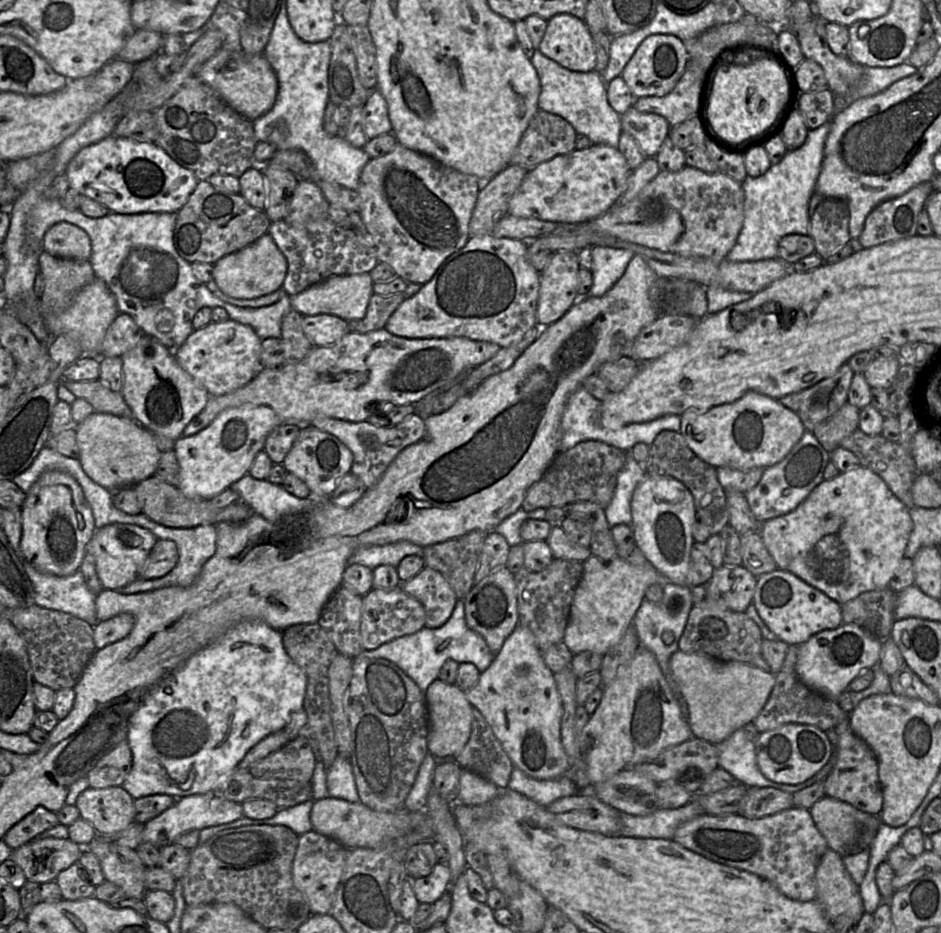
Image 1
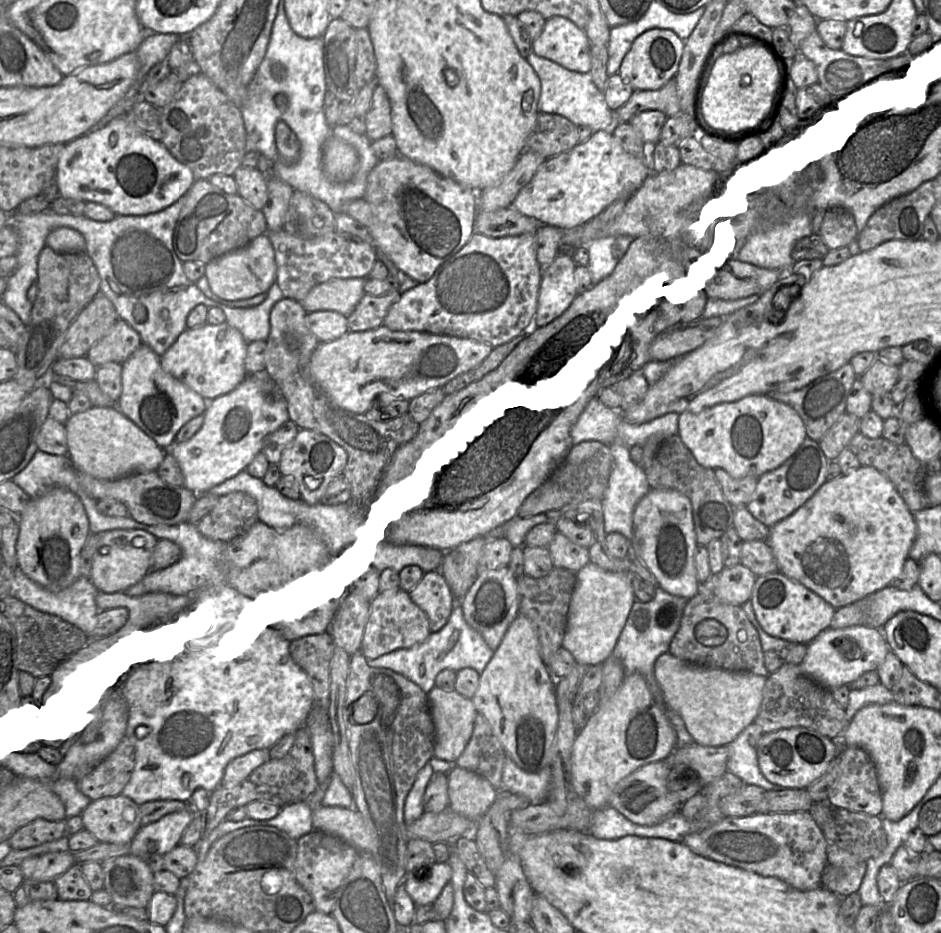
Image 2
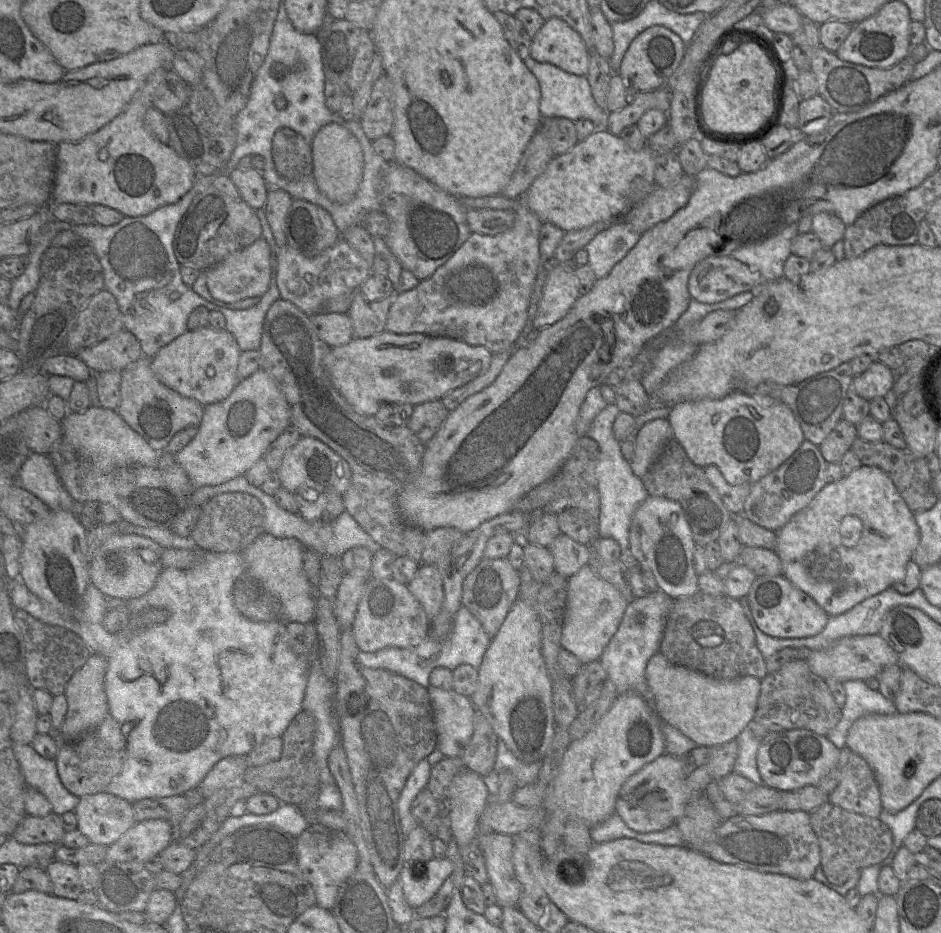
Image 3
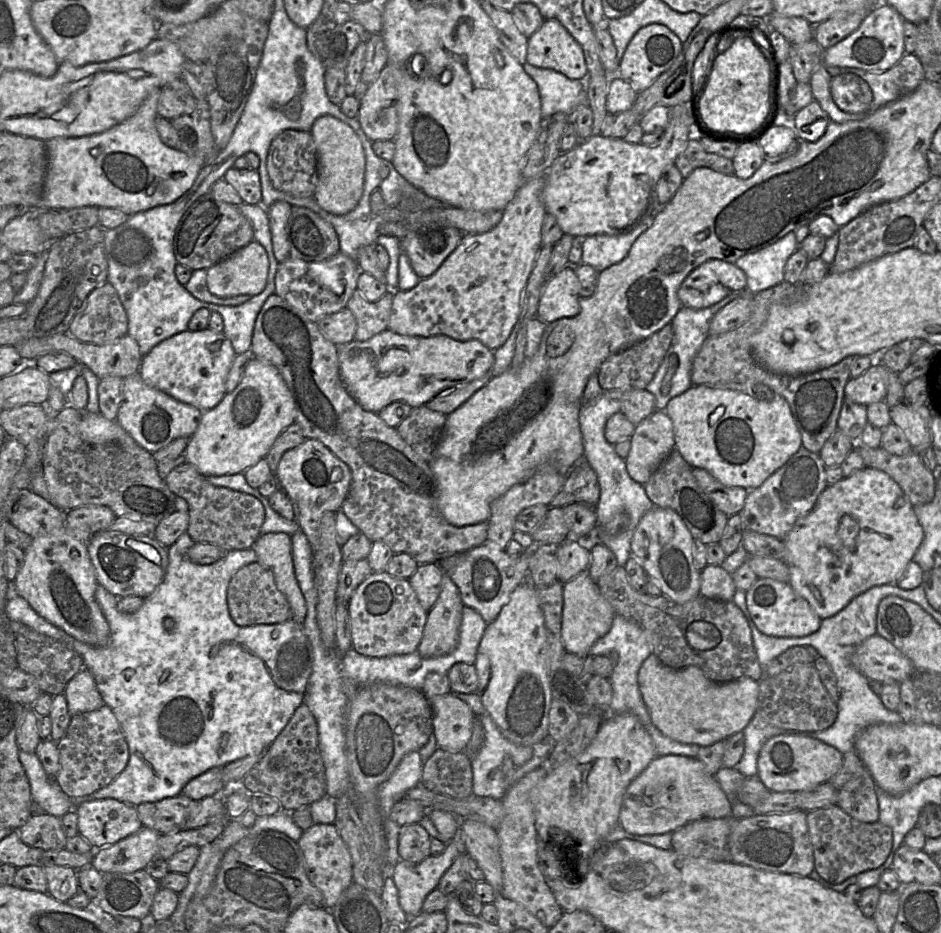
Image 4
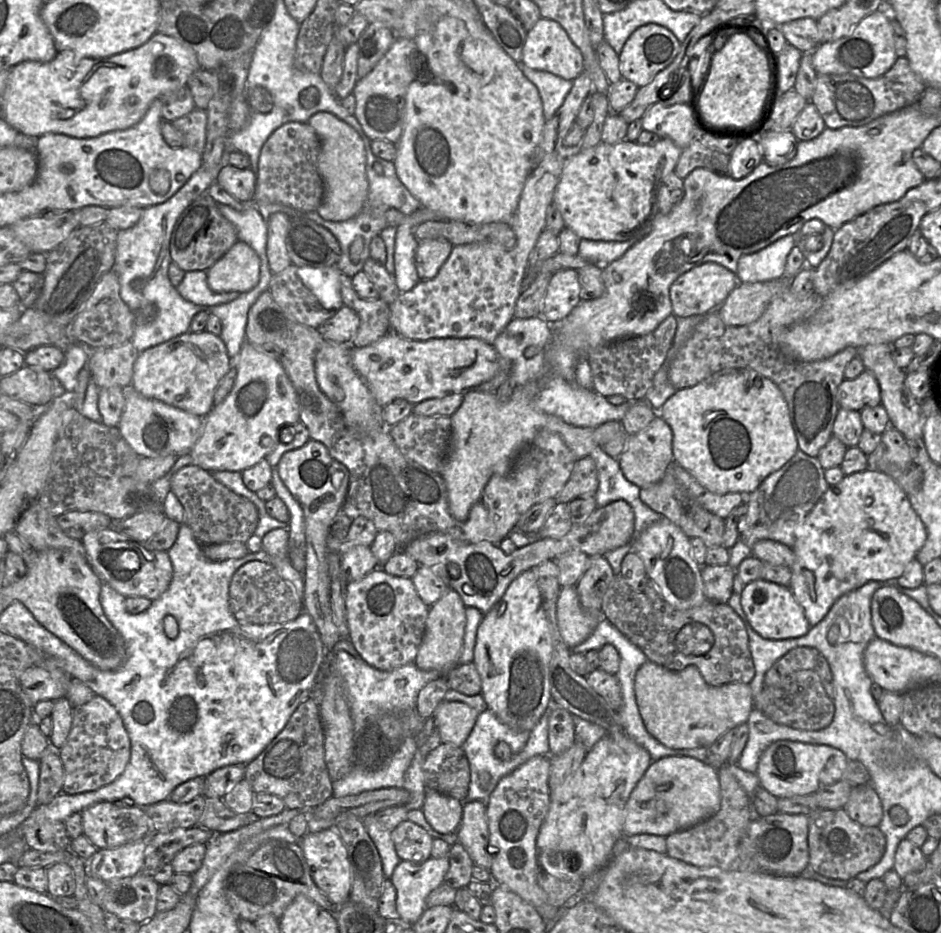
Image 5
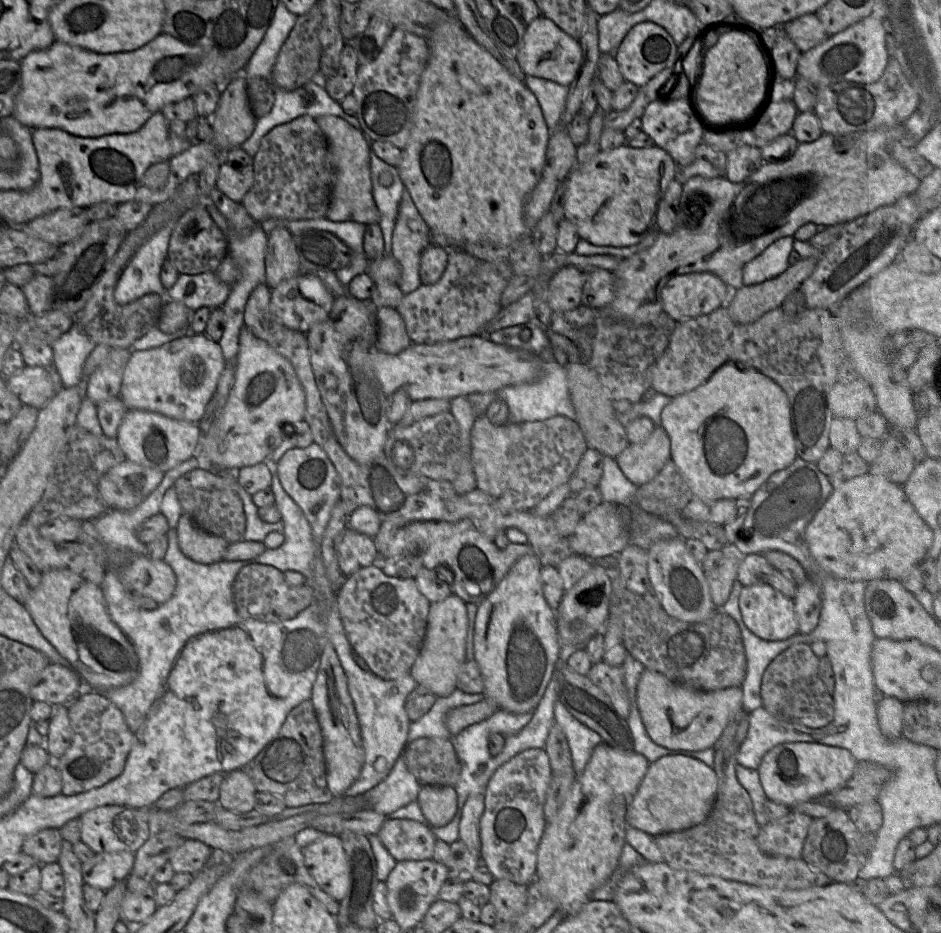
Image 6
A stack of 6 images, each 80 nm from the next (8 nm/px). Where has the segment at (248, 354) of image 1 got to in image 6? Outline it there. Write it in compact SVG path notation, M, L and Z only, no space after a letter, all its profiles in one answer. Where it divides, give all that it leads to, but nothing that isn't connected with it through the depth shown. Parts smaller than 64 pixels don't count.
M190 333L148 350L132 350L119 397L127 409L150 411L179 421L198 423L215 394L222 371L229 363L219 342L204 333Z

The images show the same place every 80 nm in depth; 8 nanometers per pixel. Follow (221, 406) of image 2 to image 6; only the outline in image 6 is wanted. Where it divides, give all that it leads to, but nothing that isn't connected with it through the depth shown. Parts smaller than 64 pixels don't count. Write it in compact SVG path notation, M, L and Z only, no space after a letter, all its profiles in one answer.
M244 325L239 335L239 351L236 361L235 380L227 403L221 414L211 424L207 433L201 433L197 450L199 467L205 470L237 471L240 468L265 462L284 440L282 432L292 431L287 424L304 419L305 392L291 363L264 340L259 339Z

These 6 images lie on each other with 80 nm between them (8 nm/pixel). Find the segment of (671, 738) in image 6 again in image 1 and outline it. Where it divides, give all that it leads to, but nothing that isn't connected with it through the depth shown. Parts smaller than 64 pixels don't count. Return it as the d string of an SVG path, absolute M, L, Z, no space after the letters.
M677 651L669 665L687 706L688 723L695 738L719 744L733 732L751 723L766 704L775 684L775 674L738 661L720 661L700 653Z

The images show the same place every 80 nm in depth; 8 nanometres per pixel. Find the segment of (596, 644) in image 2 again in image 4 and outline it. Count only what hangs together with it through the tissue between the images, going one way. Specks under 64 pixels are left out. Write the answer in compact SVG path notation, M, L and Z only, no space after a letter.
M587 571L564 583L561 636L565 650L582 658L587 656L591 646L608 633L615 615L612 606Z

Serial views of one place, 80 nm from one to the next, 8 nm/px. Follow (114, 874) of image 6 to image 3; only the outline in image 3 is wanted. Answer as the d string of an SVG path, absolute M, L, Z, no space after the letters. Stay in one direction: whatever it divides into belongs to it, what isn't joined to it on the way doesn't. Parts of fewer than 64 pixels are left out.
M166 820L136 822L108 847L104 861L145 863L160 855L174 837L175 829Z

